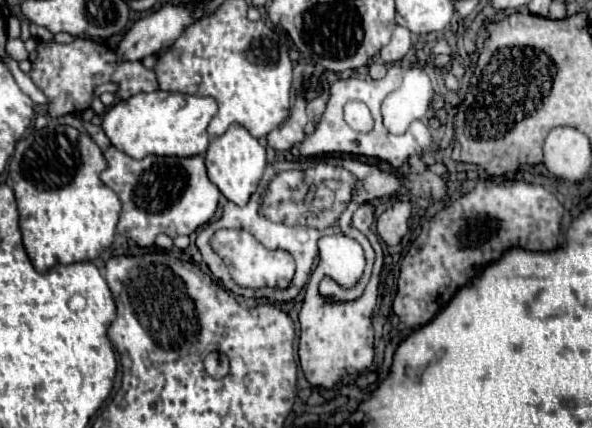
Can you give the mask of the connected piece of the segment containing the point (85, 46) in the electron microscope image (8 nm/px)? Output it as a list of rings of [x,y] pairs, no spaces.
[[[75,39],[71,43],[45,43],[37,45],[37,59],[31,65],[29,77],[47,97],[47,113],[51,117],[63,117],[67,113],[81,113],[91,107],[95,87],[103,83],[117,85],[117,99],[129,99],[143,91],[157,91],[155,69],[147,69],[141,61],[125,61],[105,43],[91,39]]]

